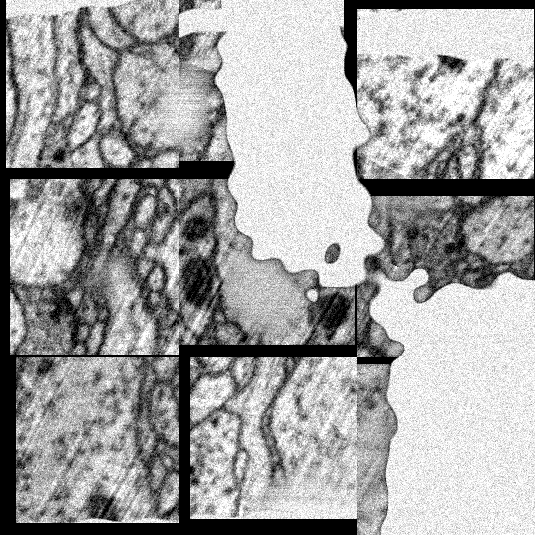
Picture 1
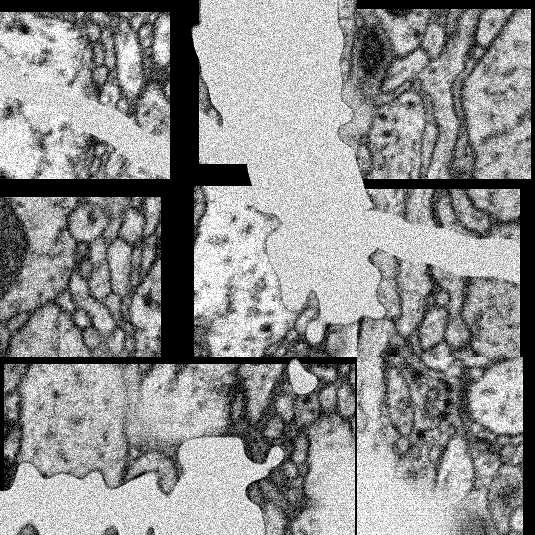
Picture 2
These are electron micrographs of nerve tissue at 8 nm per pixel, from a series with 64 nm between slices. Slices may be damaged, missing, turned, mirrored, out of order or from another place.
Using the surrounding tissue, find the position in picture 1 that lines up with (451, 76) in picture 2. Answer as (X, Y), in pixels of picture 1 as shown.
(265, 397)

